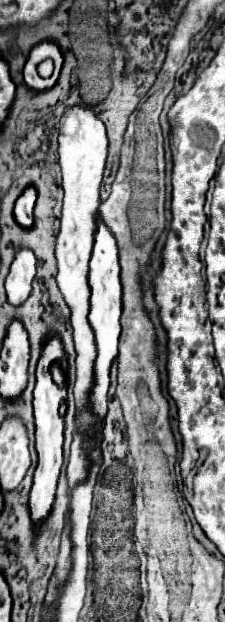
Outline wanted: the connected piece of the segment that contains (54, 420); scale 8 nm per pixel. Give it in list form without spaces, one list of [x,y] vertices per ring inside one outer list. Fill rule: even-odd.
[[[50,337],[46,341],[46,347],[42,351],[42,357],[38,361],[36,369],[36,387],[34,387],[34,425],[36,425],[36,453],[38,453],[38,467],[34,471],[34,483],[28,495],[28,509],[30,509],[30,519],[34,529],[38,529],[46,517],[52,511],[54,499],[56,499],[56,485],[58,485],[58,475],[62,467],[62,441],[64,441],[64,419],[58,415],[58,407],[66,403],[66,389],[60,387],[50,373],[50,367],[56,361],[64,359],[62,343],[58,337]]]

